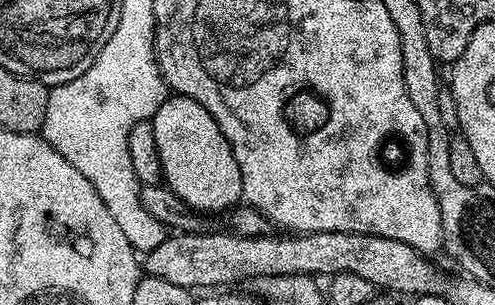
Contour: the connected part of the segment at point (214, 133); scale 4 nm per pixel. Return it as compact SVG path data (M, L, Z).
M171 93L161 105L161 109L157 109L157 113L151 116L149 122L151 136L155 139L163 170L162 182L170 191L177 193L177 197L181 197L181 201L185 201L185 205L189 205L192 211L196 213L224 211L227 213L243 199L243 174L237 165L237 157L233 157L233 149L225 133L221 133L217 121L213 121L205 105L201 105L196 99Z

